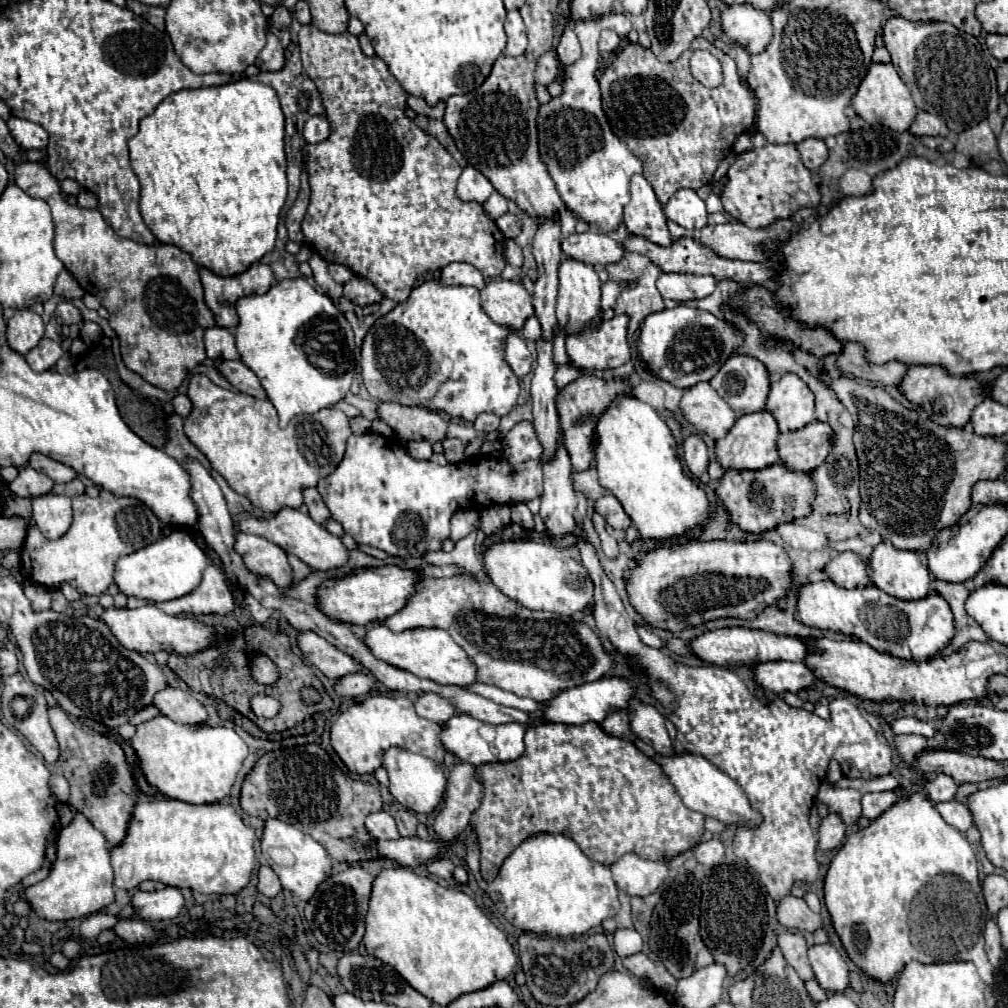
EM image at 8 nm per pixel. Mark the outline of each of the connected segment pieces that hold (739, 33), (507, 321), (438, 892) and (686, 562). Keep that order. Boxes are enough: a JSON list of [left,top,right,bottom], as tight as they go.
[[721,4,773,54],[481,280,533,330],[363,868,517,1006],[627,540,791,632]]

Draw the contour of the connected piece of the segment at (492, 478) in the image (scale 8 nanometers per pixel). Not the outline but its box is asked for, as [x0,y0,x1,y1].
[317,422,543,556]

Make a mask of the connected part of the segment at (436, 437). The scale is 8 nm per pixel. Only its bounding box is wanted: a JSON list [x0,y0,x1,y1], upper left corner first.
[379,402,447,442]

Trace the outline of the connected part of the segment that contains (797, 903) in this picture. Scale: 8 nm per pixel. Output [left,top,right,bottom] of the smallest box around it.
[777,894,823,932]

